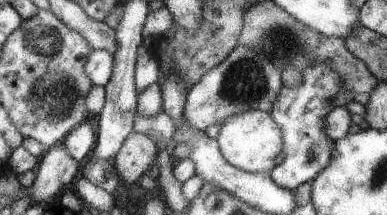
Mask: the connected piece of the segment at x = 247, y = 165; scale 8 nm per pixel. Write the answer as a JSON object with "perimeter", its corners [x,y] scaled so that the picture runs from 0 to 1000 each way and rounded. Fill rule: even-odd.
{"perimeter":[[[651,512],[594,549],[589,572],[568,591],[558,651],[579,740],[605,777],[638,800],[693,809],[693,791],[705,791],[731,726],[731,637],[731,600],[721,591],[698,521]]]}

